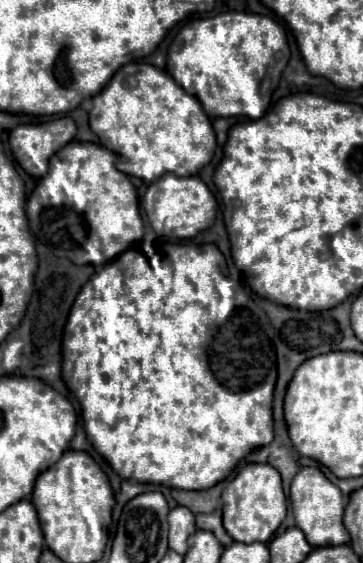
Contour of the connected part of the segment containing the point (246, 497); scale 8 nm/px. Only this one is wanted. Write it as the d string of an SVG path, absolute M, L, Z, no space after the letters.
M246 464L222 492L222 502L224 528L236 542L268 542L286 518L286 496L282 490L282 480L276 468L270 464Z

